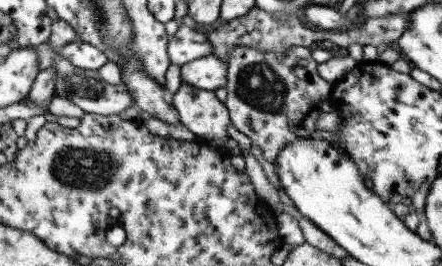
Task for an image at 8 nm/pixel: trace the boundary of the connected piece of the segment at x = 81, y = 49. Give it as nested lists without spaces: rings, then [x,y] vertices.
[[[81,40],[65,44],[57,51],[67,58],[73,66],[83,70],[91,70],[91,73],[98,72],[101,66],[110,62],[110,59],[101,50]]]

